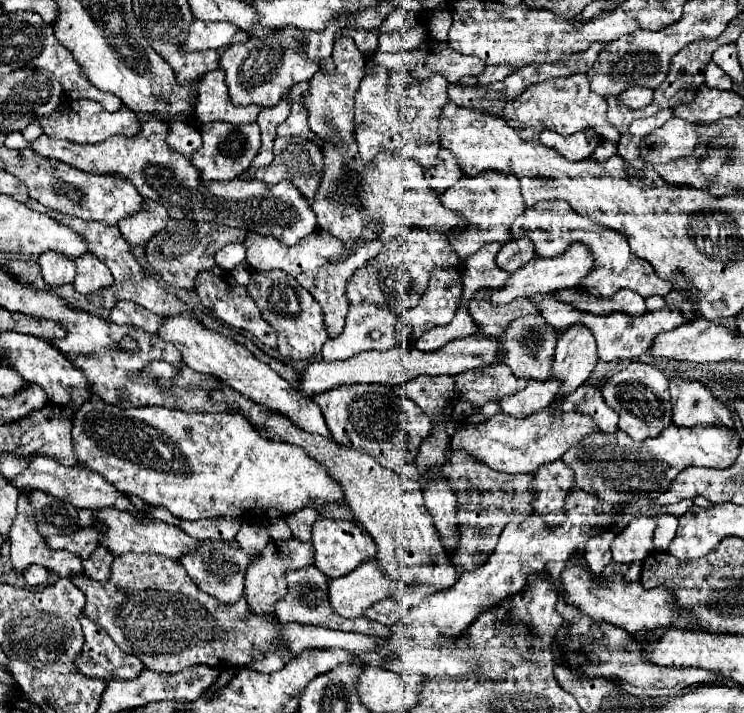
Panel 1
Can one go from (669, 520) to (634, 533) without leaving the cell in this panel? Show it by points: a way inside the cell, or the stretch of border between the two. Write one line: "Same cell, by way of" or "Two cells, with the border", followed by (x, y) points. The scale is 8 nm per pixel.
Two cells, with the border (654, 550), (653, 536), (657, 527), (657, 521), (655, 520), (655, 516)

